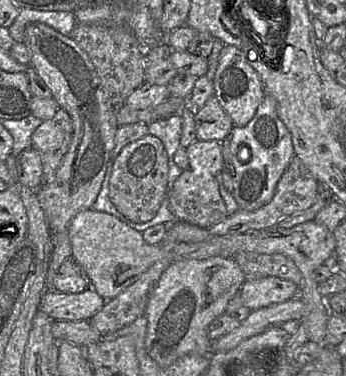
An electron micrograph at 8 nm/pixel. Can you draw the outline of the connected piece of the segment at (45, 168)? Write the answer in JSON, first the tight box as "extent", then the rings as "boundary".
{"extent":[31,108,72,184],"boundary":[[[58,108],[52,119],[43,121],[33,132],[31,147],[41,156],[42,184],[49,184],[54,180],[70,146],[72,132],[71,118],[63,108]]]}

